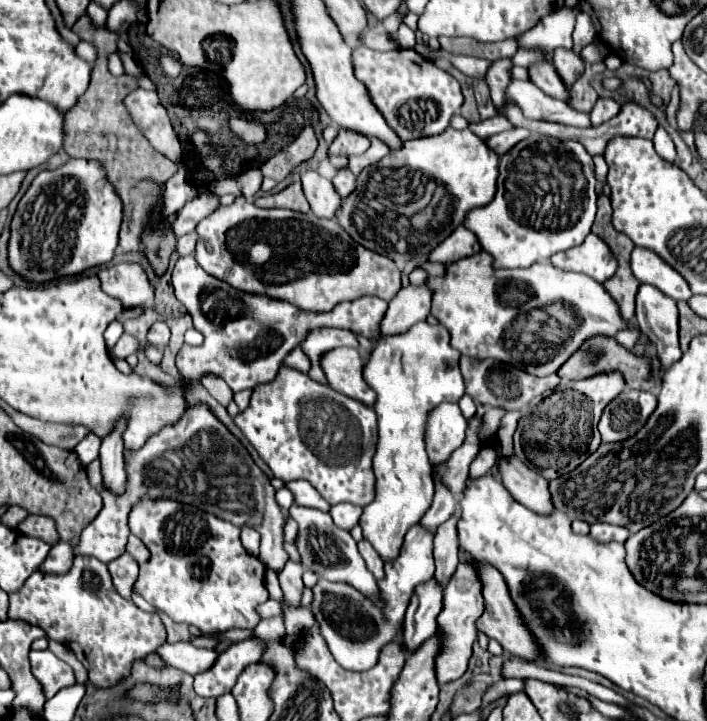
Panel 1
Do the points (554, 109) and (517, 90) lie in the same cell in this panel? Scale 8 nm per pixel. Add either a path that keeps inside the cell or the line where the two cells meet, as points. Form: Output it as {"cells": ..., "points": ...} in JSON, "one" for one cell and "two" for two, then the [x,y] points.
{"cells":"one","points":[[536,95]]}

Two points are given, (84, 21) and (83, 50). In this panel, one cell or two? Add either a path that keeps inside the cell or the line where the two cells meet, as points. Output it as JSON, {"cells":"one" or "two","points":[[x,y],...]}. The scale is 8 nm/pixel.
{"cells":"two","points":[[81,40],[89,41],[98,48],[98,58],[97,61],[93,64]]}

